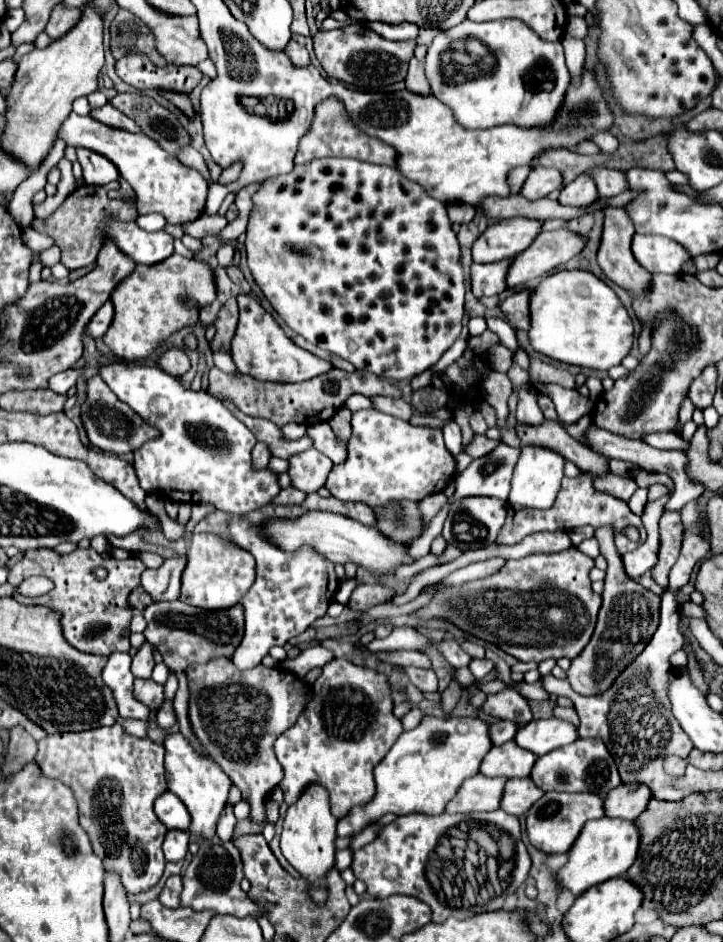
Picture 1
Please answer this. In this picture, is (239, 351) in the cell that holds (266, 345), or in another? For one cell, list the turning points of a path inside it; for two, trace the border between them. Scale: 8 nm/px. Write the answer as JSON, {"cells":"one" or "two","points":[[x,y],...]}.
{"cells":"one","points":[[252,344]]}

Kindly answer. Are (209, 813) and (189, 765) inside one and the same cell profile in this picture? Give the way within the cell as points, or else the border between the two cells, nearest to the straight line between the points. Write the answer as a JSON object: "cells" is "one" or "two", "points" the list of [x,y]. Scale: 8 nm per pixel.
{"cells":"one","points":[[199,801],[196,772]]}

